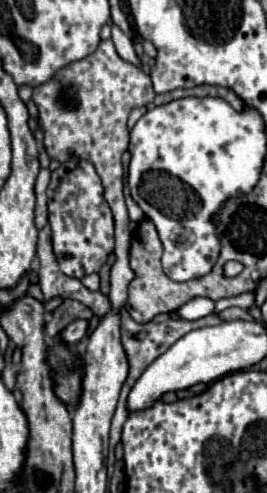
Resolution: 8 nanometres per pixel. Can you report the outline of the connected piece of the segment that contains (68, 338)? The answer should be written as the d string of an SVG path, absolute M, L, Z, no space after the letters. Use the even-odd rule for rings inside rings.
M77 319L77 321L73 321L73 323L69 323L63 331L61 331L61 343L65 343L65 345L73 345L73 343L79 343L83 337L85 337L85 333L87 333L87 321L83 321L83 319Z

